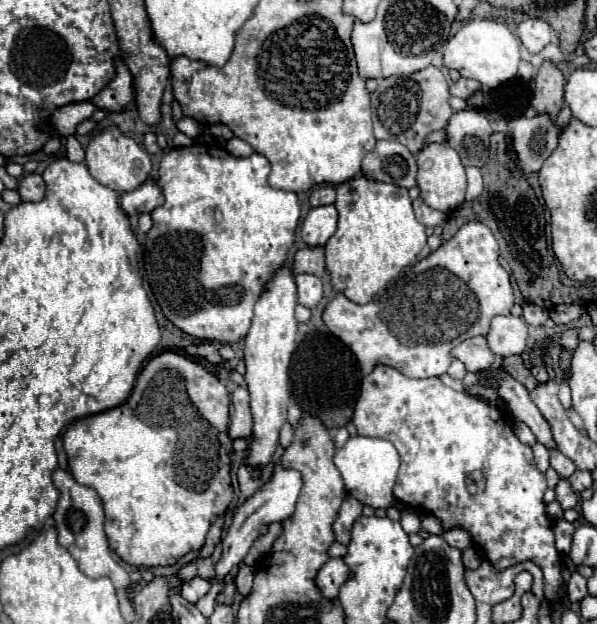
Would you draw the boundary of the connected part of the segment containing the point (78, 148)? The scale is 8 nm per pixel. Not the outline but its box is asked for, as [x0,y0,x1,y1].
[66,135,84,163]

